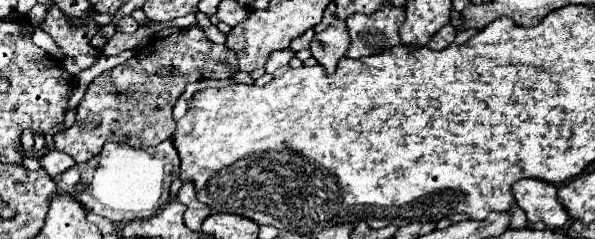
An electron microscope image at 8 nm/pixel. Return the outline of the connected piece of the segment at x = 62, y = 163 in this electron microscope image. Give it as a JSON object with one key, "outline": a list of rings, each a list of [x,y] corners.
{"outline":[[[51,150],[49,154],[45,154],[41,158],[41,166],[47,170],[49,176],[57,176],[57,174],[63,174],[65,170],[73,168],[75,166],[75,160],[71,160],[71,156],[59,152],[59,150]]]}

